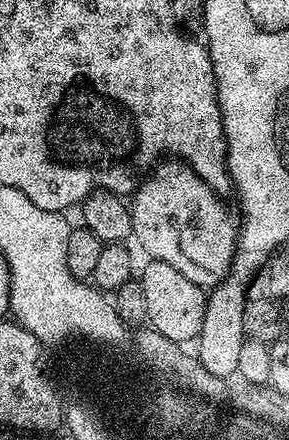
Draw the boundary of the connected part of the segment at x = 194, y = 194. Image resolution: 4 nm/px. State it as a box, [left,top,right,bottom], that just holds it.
[130,159,237,291]

